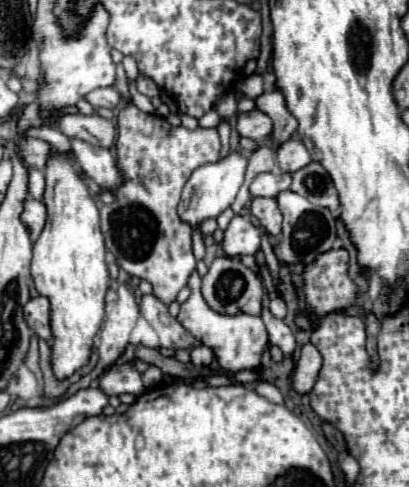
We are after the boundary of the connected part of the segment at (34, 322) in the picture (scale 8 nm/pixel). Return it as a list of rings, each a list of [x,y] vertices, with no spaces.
[[[36,296],[30,298],[28,304],[24,306],[24,320],[32,332],[36,332],[42,340],[50,342],[52,332],[50,332],[50,304],[48,298]]]

